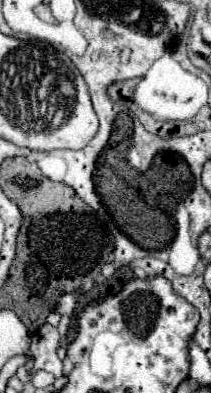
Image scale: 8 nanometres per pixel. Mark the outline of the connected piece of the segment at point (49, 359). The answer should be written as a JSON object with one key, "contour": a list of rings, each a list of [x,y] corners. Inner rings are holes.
{"contour":[[[45,323],[37,335],[33,335],[33,345],[35,345],[35,371],[45,369],[53,373],[55,377],[63,375],[63,363],[57,357],[57,345],[59,345],[59,333],[57,327]]]}

